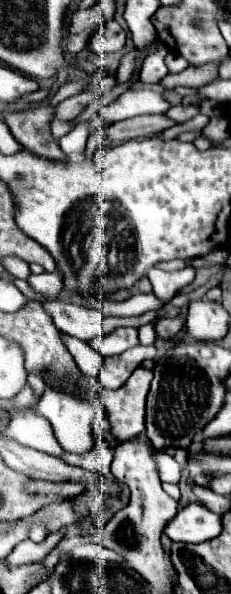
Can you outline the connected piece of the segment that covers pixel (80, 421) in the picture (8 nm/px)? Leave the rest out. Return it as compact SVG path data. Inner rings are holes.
M47 385L35 411L49 419L59 445L71 453L85 453L93 447L93 415L95 407L65 389Z

